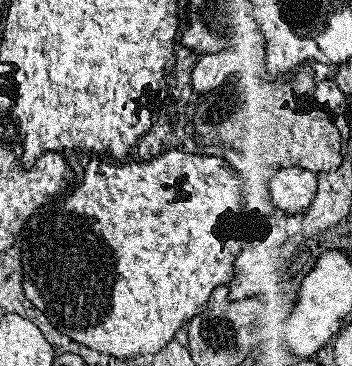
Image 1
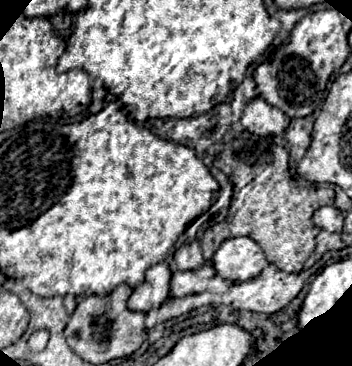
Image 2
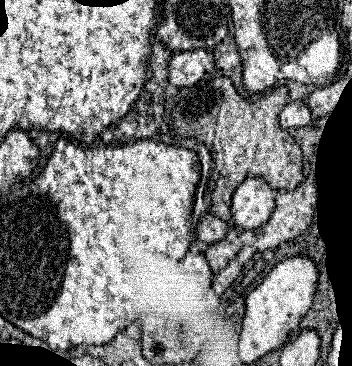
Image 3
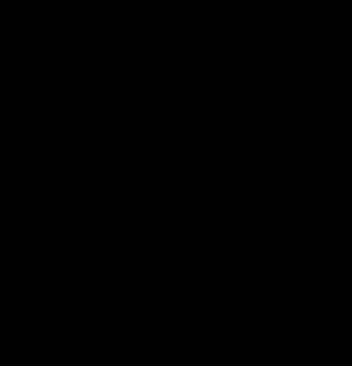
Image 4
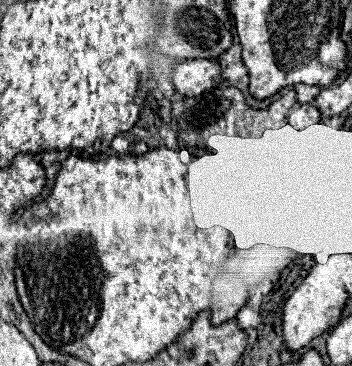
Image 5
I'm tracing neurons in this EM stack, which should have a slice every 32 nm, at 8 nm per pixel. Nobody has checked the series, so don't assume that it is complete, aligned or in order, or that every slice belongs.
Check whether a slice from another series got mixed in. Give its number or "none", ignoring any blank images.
none

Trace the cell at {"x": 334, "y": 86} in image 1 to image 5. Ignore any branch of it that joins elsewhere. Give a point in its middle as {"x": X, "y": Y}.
{"x": 304, "y": 118}

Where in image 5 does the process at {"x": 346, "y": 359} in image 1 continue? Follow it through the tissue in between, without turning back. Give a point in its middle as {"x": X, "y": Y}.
{"x": 346, "y": 343}

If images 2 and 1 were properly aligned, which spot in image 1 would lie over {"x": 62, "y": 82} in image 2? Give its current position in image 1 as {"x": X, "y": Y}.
{"x": 36, "y": 174}

